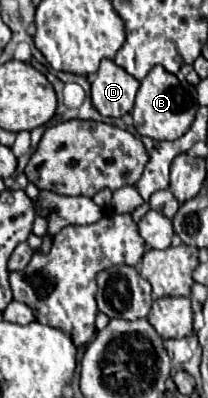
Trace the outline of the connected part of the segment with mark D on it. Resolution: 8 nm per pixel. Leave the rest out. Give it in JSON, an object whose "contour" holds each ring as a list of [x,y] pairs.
{"contour":[[[104,59],[92,79],[92,103],[102,117],[122,117],[132,111],[140,83],[114,61]]]}

